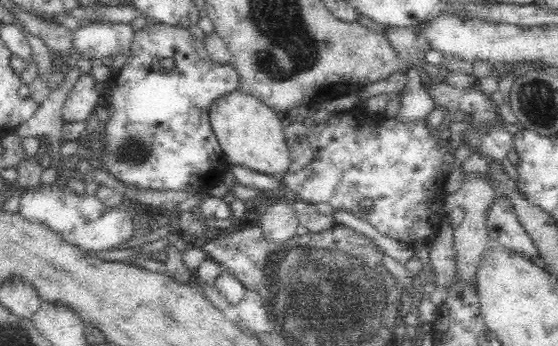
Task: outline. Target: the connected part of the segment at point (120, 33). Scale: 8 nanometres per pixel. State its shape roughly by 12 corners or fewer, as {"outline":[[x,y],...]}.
{"outline":[[85,23],[74,32],[81,58],[128,57],[131,23]]}

